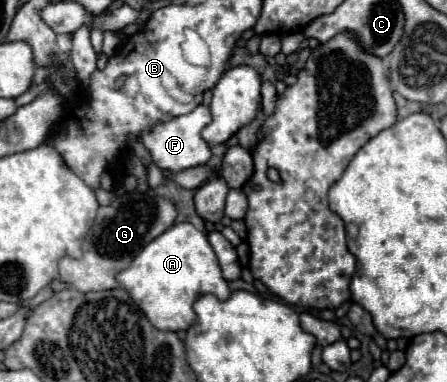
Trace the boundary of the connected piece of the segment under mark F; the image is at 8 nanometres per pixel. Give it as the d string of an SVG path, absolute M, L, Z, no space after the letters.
M200 104L190 114L176 116L176 118L172 118L168 122L156 122L148 132L140 134L140 142L150 152L152 162L158 168L170 168L170 170L178 172L178 170L202 166L202 164L206 164L210 160L210 148L200 136L202 128L208 122L210 122L210 110L204 104Z

